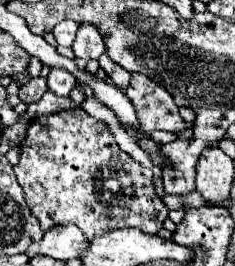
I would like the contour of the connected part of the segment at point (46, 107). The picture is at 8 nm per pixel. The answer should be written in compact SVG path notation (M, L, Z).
M46 92L38 102L30 104L28 106L28 114L32 118L36 116L44 116L44 114L54 114L54 112L60 112L60 110L70 110L70 108L76 108L74 102L70 98L58 98L54 92Z

